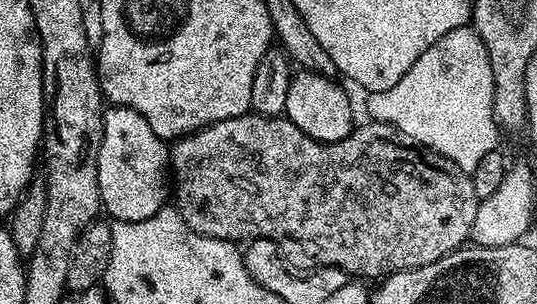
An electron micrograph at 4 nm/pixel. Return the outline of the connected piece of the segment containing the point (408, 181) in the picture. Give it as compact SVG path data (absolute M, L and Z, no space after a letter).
M245 114L238 118L226 118L222 122L207 124L198 132L189 132L179 137L170 148L170 176L174 181L174 207L180 217L194 230L203 236L230 240L233 242L251 242L253 240L272 240L289 265L300 270L314 268L341 268L356 278L376 276L383 278L395 272L408 272L411 268L421 268L430 262L438 262L443 256L450 255L469 239L474 224L474 214L478 214L479 198L474 194L474 182L469 173L463 172L450 158L421 148L413 144L406 134L402 134L389 124L367 122L353 127L351 134L338 142L324 144L321 140L310 138L294 126L284 116L258 116Z

